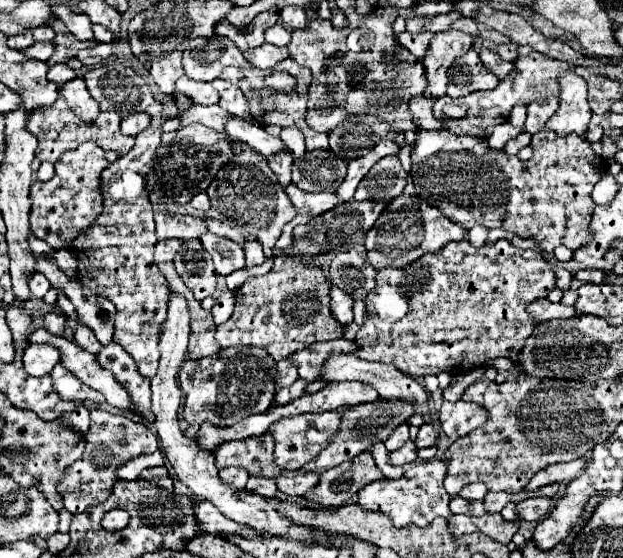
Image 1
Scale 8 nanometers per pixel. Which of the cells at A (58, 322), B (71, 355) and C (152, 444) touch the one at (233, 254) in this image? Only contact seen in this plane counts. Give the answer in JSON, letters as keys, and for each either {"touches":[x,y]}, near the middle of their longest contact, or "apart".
{"A":"apart","B":"apart","C":"apart"}

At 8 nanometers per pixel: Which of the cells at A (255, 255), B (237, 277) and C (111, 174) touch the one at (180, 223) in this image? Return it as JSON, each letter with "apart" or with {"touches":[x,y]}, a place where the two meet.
{"A":"apart","B":"apart","C":{"touches":[155,227]}}

